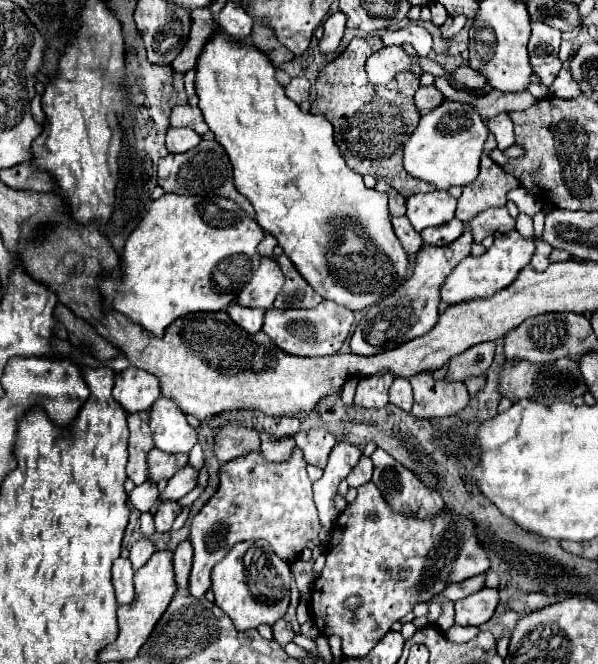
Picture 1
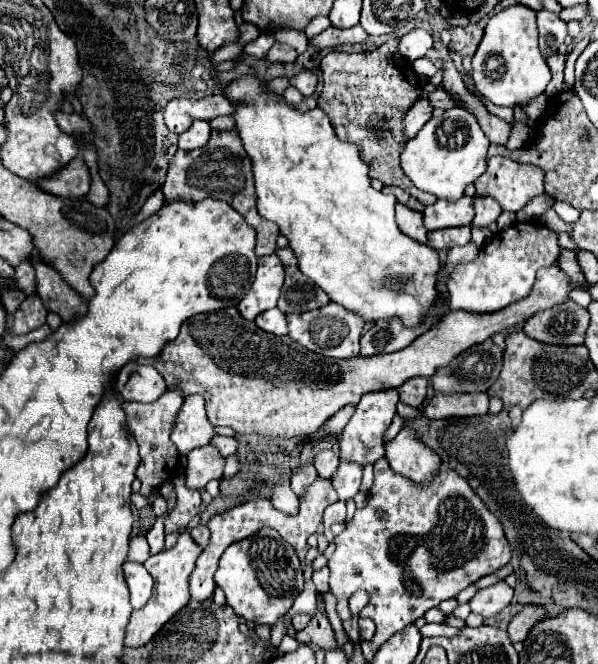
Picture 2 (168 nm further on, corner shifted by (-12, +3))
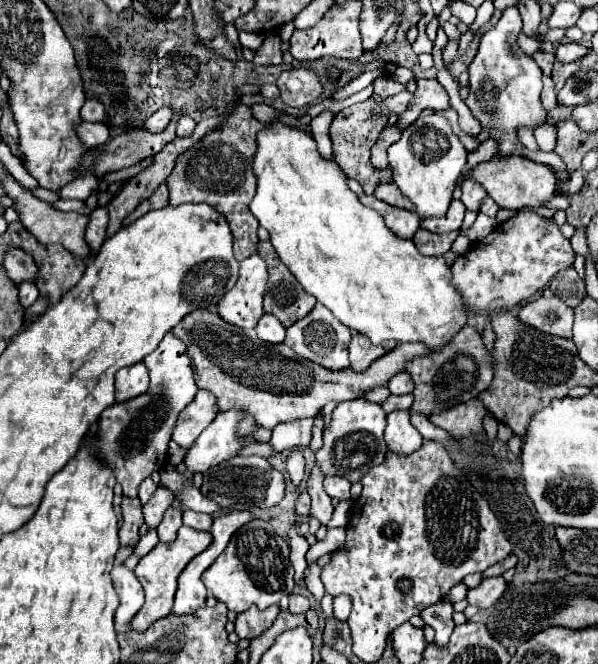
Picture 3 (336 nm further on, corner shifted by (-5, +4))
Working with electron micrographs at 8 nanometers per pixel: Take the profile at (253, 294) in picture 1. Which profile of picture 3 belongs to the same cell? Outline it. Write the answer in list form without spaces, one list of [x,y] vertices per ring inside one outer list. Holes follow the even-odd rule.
[[[253,254],[239,266],[237,284],[225,292],[217,302],[217,314],[239,328],[255,328],[263,316],[263,292],[265,292],[265,260]]]

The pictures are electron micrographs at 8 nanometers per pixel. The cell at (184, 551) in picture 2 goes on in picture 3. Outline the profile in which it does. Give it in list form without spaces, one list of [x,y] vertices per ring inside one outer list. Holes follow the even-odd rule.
[[[181,526],[177,532],[175,542],[171,544],[157,544],[145,558],[139,560],[139,564],[135,566],[135,576],[137,580],[143,584],[143,592],[145,592],[145,604],[143,608],[135,614],[135,618],[131,620],[131,628],[133,630],[145,630],[149,628],[149,624],[153,624],[159,618],[165,618],[171,612],[173,606],[173,596],[177,590],[177,576],[183,572],[183,568],[203,550],[209,548],[209,544],[213,542],[211,532],[203,532],[203,530],[195,530],[189,526]]]

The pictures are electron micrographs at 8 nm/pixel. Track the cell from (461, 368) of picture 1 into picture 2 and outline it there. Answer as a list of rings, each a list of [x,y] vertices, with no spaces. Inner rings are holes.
[[[492,341],[474,345],[454,359],[452,365],[434,373],[432,387],[442,393],[488,391],[502,371],[502,349]]]

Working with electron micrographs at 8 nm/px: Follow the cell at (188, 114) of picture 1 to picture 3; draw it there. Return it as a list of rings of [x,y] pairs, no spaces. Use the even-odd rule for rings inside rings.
[[[163,106],[151,118],[147,118],[143,122],[143,130],[147,130],[147,132],[161,132],[169,124],[171,116],[173,116],[173,110],[169,106]]]

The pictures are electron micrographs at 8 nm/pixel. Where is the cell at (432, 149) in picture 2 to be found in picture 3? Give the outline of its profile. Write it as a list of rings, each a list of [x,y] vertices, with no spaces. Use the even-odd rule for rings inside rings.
[[[431,114],[419,116],[409,128],[401,132],[401,138],[389,146],[387,160],[393,172],[393,182],[401,194],[413,202],[415,212],[423,220],[429,216],[443,216],[447,212],[455,182],[467,166],[467,150],[451,132],[447,118]]]

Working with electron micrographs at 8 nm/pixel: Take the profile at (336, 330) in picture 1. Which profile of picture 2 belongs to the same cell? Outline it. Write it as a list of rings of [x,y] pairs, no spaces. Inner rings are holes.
[[[328,303],[320,309],[306,311],[300,315],[292,313],[292,315],[286,315],[286,321],[288,321],[288,335],[296,343],[304,345],[308,351],[320,353],[324,357],[336,357],[336,359],[348,359],[360,353],[358,341],[364,329],[364,319],[350,309],[344,309],[342,305]]]

